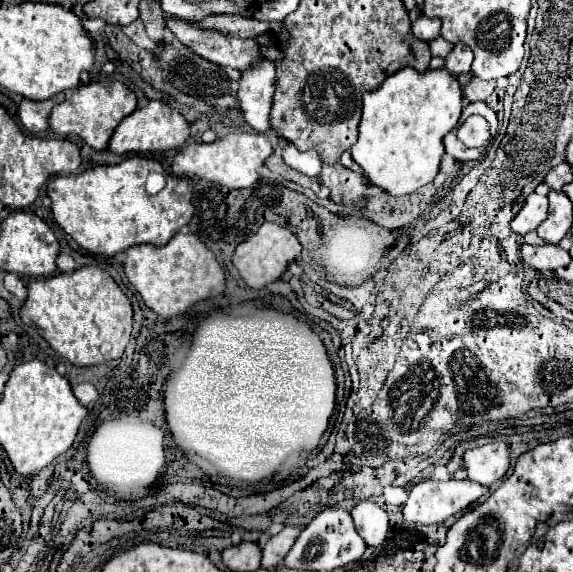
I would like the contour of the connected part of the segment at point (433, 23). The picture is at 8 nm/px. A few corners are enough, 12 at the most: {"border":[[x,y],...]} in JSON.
{"border":[[420,16],[412,34],[422,42],[440,36],[440,20]]}

